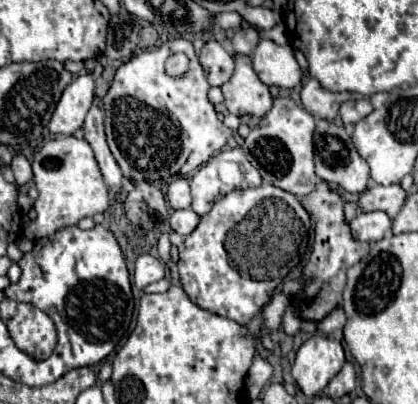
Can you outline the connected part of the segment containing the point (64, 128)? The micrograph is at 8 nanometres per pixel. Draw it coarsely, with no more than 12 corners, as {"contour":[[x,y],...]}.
{"contour":[[79,74],[63,90],[51,116],[51,134],[67,136],[83,126],[95,84]]}

